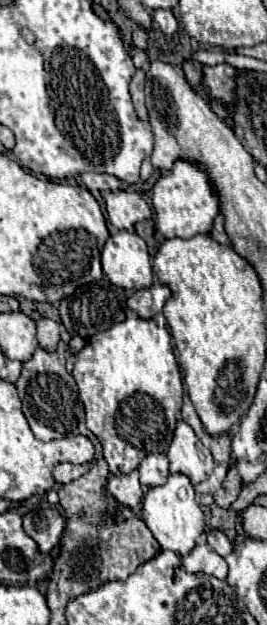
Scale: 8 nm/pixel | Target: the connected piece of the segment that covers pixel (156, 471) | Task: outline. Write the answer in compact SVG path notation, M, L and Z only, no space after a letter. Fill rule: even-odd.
M148 455L142 465L138 467L140 471L140 483L146 487L158 487L164 485L168 479L168 459L166 455Z

